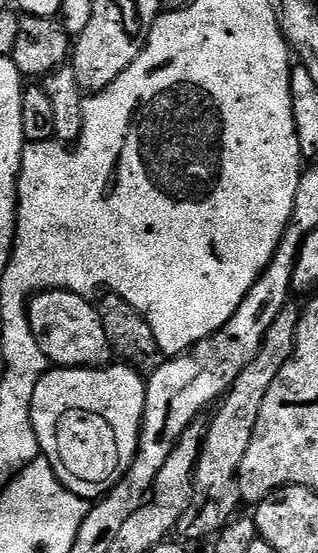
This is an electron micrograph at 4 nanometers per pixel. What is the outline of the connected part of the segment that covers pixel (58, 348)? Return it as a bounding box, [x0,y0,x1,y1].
[28,291,113,367]

